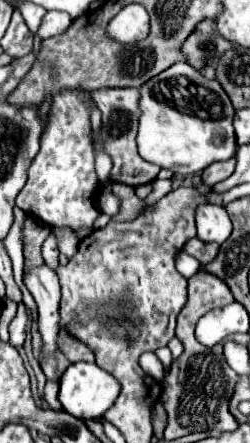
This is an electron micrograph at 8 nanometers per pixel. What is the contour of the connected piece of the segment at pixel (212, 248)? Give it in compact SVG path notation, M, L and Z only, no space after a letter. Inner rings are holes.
M191 238L191 240L185 244L183 252L187 252L187 254L193 256L193 258L197 258L201 264L209 264L209 262L217 256L219 244L215 244L215 242L203 242L203 240L199 240L199 238Z

